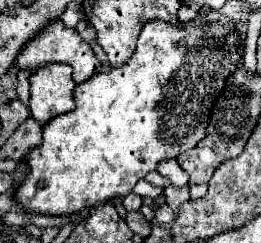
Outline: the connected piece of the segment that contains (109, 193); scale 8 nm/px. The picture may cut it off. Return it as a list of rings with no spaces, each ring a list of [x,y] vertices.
[[[162,20],[144,24],[138,48],[128,64],[98,72],[84,84],[78,84],[74,88],[74,110],[42,126],[42,144],[32,148],[22,160],[28,164],[28,180],[24,180],[20,192],[16,192],[20,208],[32,214],[72,216],[82,208],[124,198],[138,180],[156,170],[160,160],[176,158],[180,152],[194,148],[206,134],[208,114],[216,96],[240,62],[240,46],[242,34],[234,24],[198,24],[194,20],[188,24],[164,24]]]

